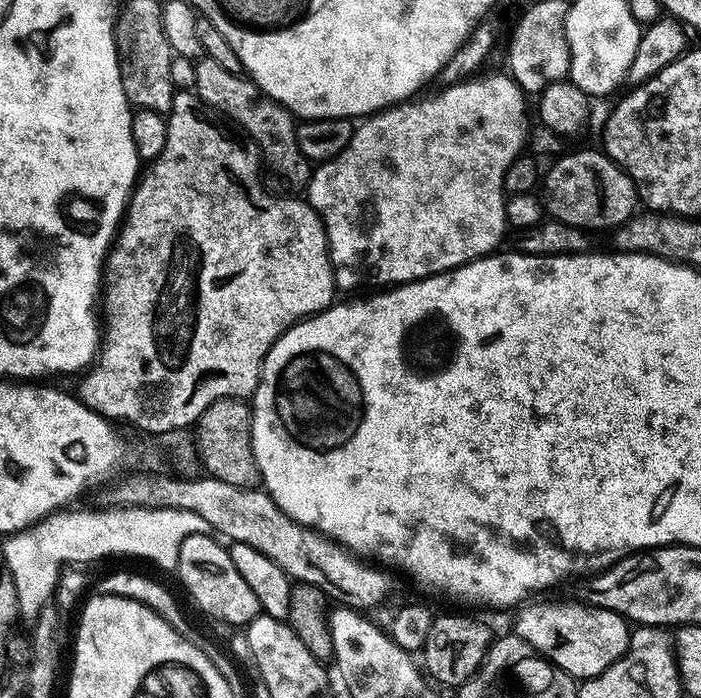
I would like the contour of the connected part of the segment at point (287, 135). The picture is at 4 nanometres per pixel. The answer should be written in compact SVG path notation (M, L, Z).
M203 55L196 61L194 82L194 91L200 99L205 100L217 112L223 112L260 147L263 163L267 167L269 164L282 179L289 180L294 187L300 190L307 189L308 183L312 180L314 164L306 158L306 154L302 154L302 149L298 146L297 117L283 108L277 100L268 97L253 80L248 79L247 75L225 70L209 56Z

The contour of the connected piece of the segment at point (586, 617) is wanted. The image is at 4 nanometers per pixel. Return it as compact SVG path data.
M528 602L516 616L516 636L532 647L533 653L551 660L568 676L583 682L602 674L624 656L630 635L629 621L614 610L595 608L593 604L532 604Z

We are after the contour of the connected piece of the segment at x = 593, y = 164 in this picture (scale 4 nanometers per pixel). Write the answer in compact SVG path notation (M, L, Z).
M565 151L542 176L542 203L551 219L566 226L615 230L632 219L638 208L636 184L603 151Z

